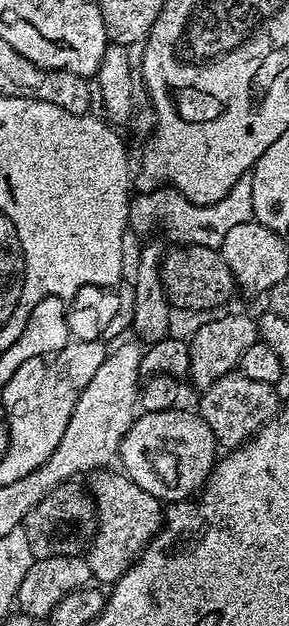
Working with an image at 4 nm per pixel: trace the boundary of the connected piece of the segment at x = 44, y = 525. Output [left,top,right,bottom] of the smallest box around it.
[24,482,98,560]

